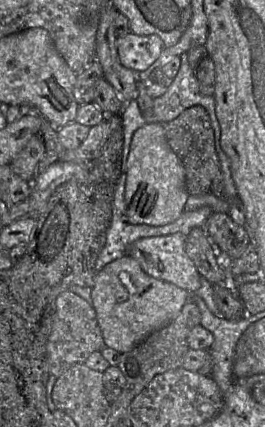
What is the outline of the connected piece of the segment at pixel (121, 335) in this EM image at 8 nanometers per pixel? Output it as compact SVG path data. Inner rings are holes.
M129 255L109 263L97 273L92 288L92 305L97 314L105 347L120 353L131 351L153 332L173 321L190 295L194 294L148 275Z

